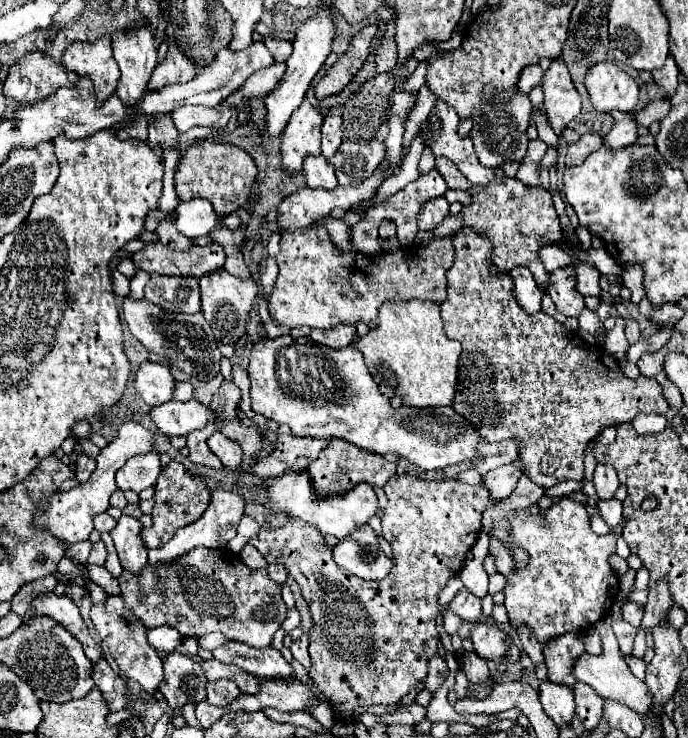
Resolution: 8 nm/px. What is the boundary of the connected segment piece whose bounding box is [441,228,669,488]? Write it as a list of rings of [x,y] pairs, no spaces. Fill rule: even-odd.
[[[461,228],[457,232],[455,240],[455,264],[447,270],[447,300],[441,304],[441,318],[445,322],[445,334],[449,338],[455,338],[463,344],[463,354],[461,354],[461,364],[459,364],[459,384],[457,384],[457,396],[453,400],[453,410],[457,410],[457,414],[465,416],[467,422],[471,422],[471,426],[477,426],[477,432],[481,434],[483,440],[489,442],[501,442],[501,440],[509,440],[509,438],[521,438],[521,454],[519,460],[525,462],[525,474],[539,486],[543,488],[551,488],[557,482],[563,480],[583,480],[583,458],[585,458],[585,446],[595,440],[603,428],[607,426],[617,426],[621,422],[631,422],[637,414],[665,414],[669,410],[669,404],[665,402],[665,396],[661,394],[661,386],[655,378],[625,378],[625,374],[619,368],[619,362],[605,350],[593,344],[587,344],[579,338],[579,334],[575,332],[567,332],[553,316],[547,316],[543,312],[537,314],[525,314],[521,312],[521,306],[517,306],[517,300],[511,294],[511,278],[509,274],[497,274],[497,270],[493,270],[491,266],[491,246],[487,238],[481,238],[479,234],[475,234],[469,228]]]

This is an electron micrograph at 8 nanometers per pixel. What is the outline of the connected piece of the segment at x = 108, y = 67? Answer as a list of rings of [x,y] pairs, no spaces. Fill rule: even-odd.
[[[109,38],[101,42],[75,42],[65,50],[65,68],[93,82],[97,104],[103,104],[119,84],[119,66],[113,60]]]

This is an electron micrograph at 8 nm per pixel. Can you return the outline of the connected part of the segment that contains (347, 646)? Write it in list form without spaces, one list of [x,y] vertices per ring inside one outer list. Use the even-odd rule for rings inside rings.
[[[333,438],[331,446],[325,448],[325,454],[321,454],[321,458],[317,458],[307,470],[319,498],[345,494],[361,482],[384,486],[389,506],[385,508],[381,522],[383,536],[393,548],[393,570],[383,580],[369,582],[347,574],[335,564],[333,548],[325,542],[325,534],[309,522],[289,516],[281,528],[261,528],[259,534],[253,536],[253,546],[269,564],[283,564],[289,576],[299,584],[305,602],[309,602],[309,612],[315,624],[309,630],[309,654],[313,662],[309,676],[313,684],[323,690],[333,710],[337,710],[337,720],[341,722],[351,722],[353,710],[361,706],[393,706],[397,704],[397,698],[403,698],[415,684],[425,680],[427,664],[437,654],[439,646],[435,624],[439,616],[439,592],[445,588],[447,580],[461,572],[465,554],[481,532],[481,516],[493,504],[485,486],[469,486],[459,480],[431,482],[411,476],[393,476],[395,466],[395,462],[387,462],[383,456],[367,456],[367,450],[351,446],[351,442],[345,442],[343,438]]]

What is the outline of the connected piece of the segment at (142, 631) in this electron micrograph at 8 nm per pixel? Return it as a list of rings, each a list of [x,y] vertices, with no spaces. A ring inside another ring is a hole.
[[[109,596],[107,602],[93,604],[91,620],[93,620],[95,630],[103,638],[103,642],[113,652],[113,656],[115,656],[115,660],[119,664],[121,674],[125,678],[135,680],[147,694],[155,694],[159,684],[161,684],[161,680],[163,680],[163,662],[157,656],[157,652],[147,642],[147,628],[137,618],[133,618],[131,610],[125,608],[123,598],[121,596],[117,596],[117,598]]]

